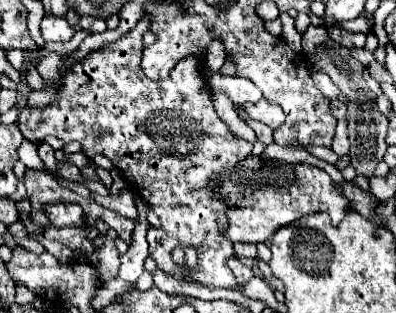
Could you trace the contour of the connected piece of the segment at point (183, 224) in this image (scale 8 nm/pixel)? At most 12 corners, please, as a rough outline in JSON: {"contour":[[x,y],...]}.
{"contour":[[149,18],[89,54],[25,140],[103,152],[159,216],[157,268],[237,288],[223,178],[251,156],[205,56],[139,66]]}

